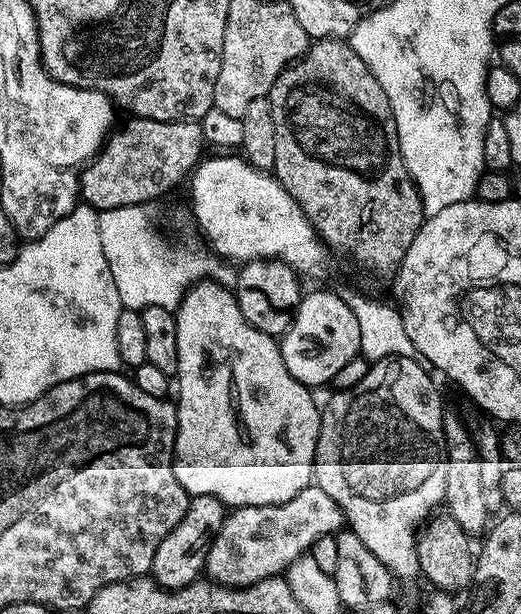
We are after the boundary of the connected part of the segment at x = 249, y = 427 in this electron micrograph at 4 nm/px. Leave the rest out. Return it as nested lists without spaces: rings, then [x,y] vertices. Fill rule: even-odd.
[[[214,279],[200,280],[189,288],[182,304],[176,311],[176,342],[178,343],[178,371],[176,373],[178,433],[174,443],[174,473],[176,474],[176,482],[180,482],[180,486],[184,486],[187,494],[192,498],[195,496],[214,496],[214,488],[210,488],[210,480],[214,480],[214,444],[210,444],[210,412],[214,412],[214,416],[226,416],[226,412],[234,412],[234,420],[214,420],[214,424],[234,424],[234,440],[218,440],[218,460],[222,460],[222,468],[218,468],[218,476],[222,476],[222,492],[226,492],[226,496],[218,499],[220,503],[231,509],[248,506],[272,506],[273,504],[288,502],[289,499],[295,498],[300,490],[310,486],[314,478],[314,451],[322,425],[320,404],[314,401],[314,396],[310,393],[313,391],[307,385],[300,383],[296,378],[292,378],[292,374],[288,374],[288,366],[284,366],[279,341],[275,337],[256,330],[256,326],[252,326],[244,318],[233,291],[229,287],[218,284]]]

